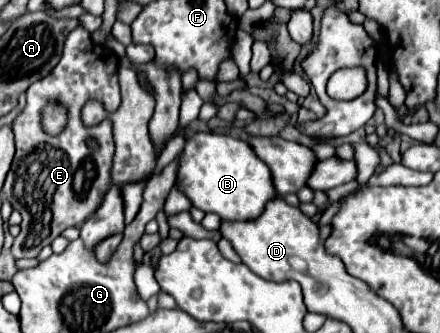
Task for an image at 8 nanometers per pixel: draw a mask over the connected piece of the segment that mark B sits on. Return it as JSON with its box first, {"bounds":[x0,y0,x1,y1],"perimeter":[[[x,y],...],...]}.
{"bounds":[178,132,278,222],"perimeter":[[[198,132],[186,140],[186,148],[180,158],[178,184],[196,208],[218,214],[222,222],[246,222],[256,220],[264,212],[266,204],[278,198],[270,168],[248,144],[250,142],[246,140],[212,132]]]}

